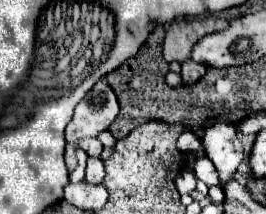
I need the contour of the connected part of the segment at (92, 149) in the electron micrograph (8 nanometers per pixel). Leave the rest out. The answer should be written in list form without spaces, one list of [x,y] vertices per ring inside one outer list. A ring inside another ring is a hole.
[[[84,138],[78,142],[78,146],[92,158],[98,158],[102,154],[102,144],[98,138]]]

